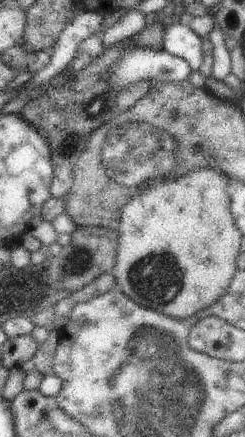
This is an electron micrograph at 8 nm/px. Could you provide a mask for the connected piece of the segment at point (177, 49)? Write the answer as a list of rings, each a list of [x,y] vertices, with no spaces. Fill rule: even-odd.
[[[177,21],[171,27],[168,25],[165,39],[165,50],[190,62],[192,72],[199,72],[204,64],[204,38],[191,28]]]

